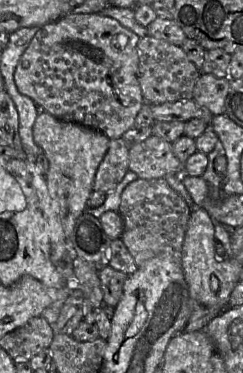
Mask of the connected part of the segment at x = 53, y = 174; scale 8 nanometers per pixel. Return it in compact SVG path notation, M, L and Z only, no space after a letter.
M41 111L35 120L33 138L49 162L46 173L47 187L52 199L58 203L66 240L67 255L61 260L73 265L77 255L72 245L71 233L77 219L87 208L87 200L93 192L95 175L107 153L110 139L99 131L59 119L46 111Z

